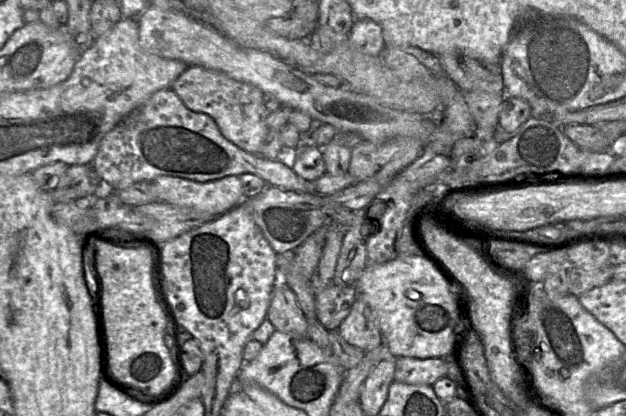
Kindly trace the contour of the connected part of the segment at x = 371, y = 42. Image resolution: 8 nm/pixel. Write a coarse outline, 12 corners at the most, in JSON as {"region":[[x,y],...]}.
{"region":[[355,21],[347,39],[355,49],[378,56],[384,47],[381,26]]}

